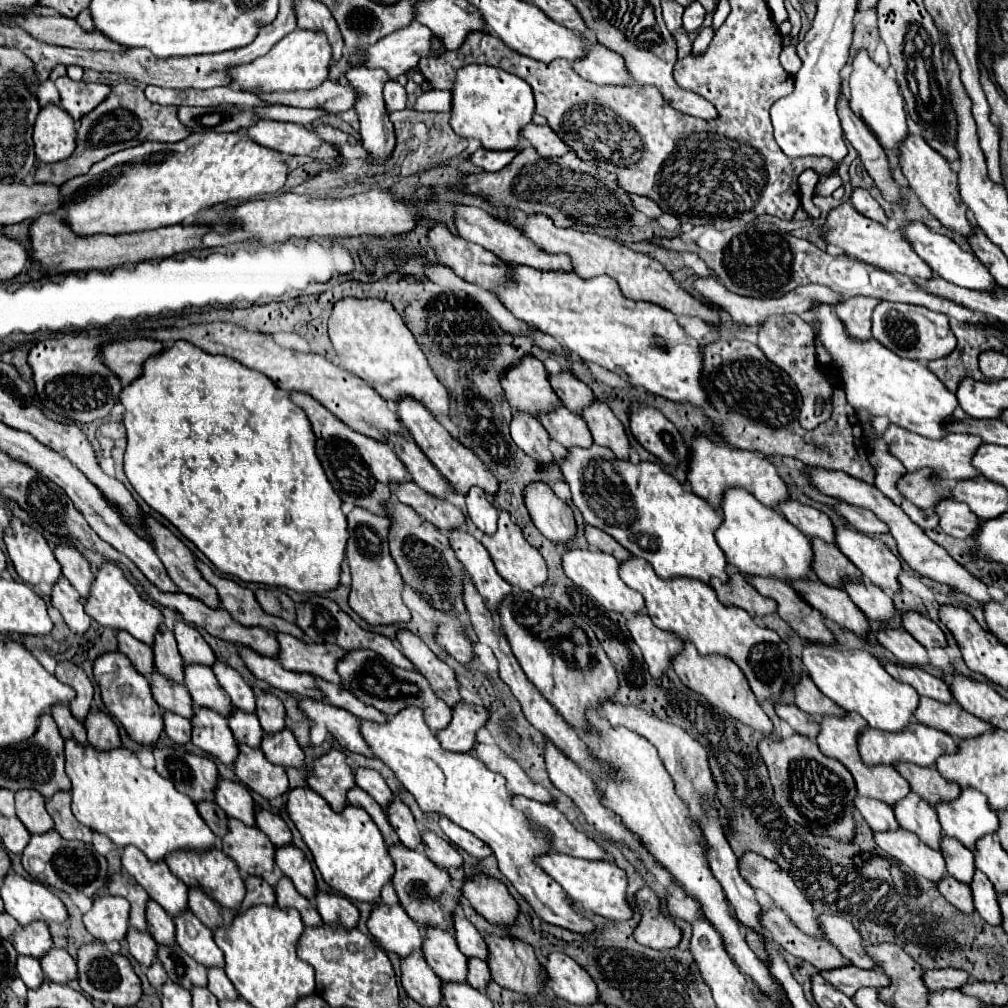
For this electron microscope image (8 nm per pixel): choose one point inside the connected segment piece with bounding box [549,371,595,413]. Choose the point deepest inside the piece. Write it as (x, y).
(575, 395)

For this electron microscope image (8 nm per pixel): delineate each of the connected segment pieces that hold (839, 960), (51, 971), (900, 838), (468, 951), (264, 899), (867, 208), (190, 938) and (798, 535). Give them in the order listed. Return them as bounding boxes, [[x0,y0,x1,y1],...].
[[763,909,851,971],[41,949,77,983],[873,829,947,883],[453,913,487,959],[241,875,275,911],[851,189,887,225],[173,909,225,967],[715,489,811,581]]

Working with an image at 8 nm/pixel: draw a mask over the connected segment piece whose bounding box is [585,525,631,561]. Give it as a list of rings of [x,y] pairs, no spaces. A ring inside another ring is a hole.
[[[585,525],[585,539],[587,539],[587,543],[589,543],[591,547],[595,547],[595,549],[599,549],[599,551],[603,551],[603,553],[609,553],[609,555],[613,555],[613,557],[619,559],[619,561],[625,561],[625,559],[631,557],[631,553],[627,553],[627,549],[623,549],[611,535],[603,533],[603,531],[597,529],[597,527]]]

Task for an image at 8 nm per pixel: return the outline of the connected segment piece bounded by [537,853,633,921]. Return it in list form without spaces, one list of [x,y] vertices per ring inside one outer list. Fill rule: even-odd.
[[[549,853],[537,859],[537,863],[543,867],[547,875],[551,875],[563,891],[585,909],[613,919],[613,921],[625,921],[633,917],[633,907],[627,901],[627,875],[621,867],[617,867],[611,861],[587,861],[563,853]]]

